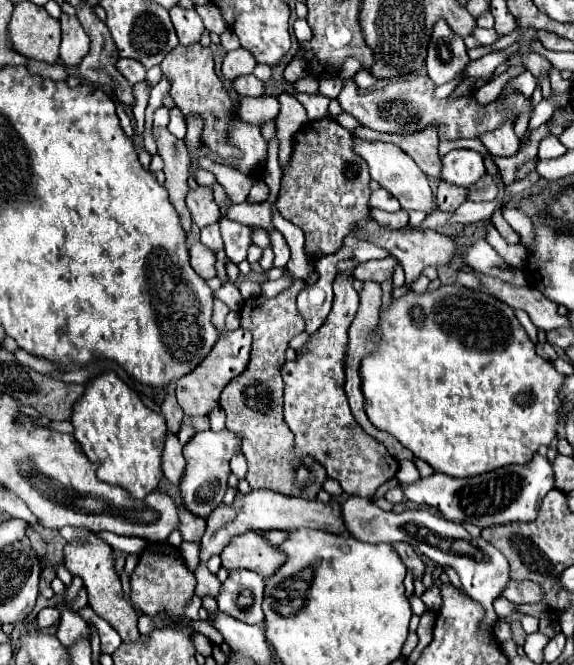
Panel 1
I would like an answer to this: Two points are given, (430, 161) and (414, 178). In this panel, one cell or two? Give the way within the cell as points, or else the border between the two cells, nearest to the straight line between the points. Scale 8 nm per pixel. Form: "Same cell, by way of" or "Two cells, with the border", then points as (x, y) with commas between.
Two cells, with the border (352, 135), (357, 135), (357, 137), (367, 139), (368, 141), (383, 141), (384, 143), (398, 145), (429, 178)

